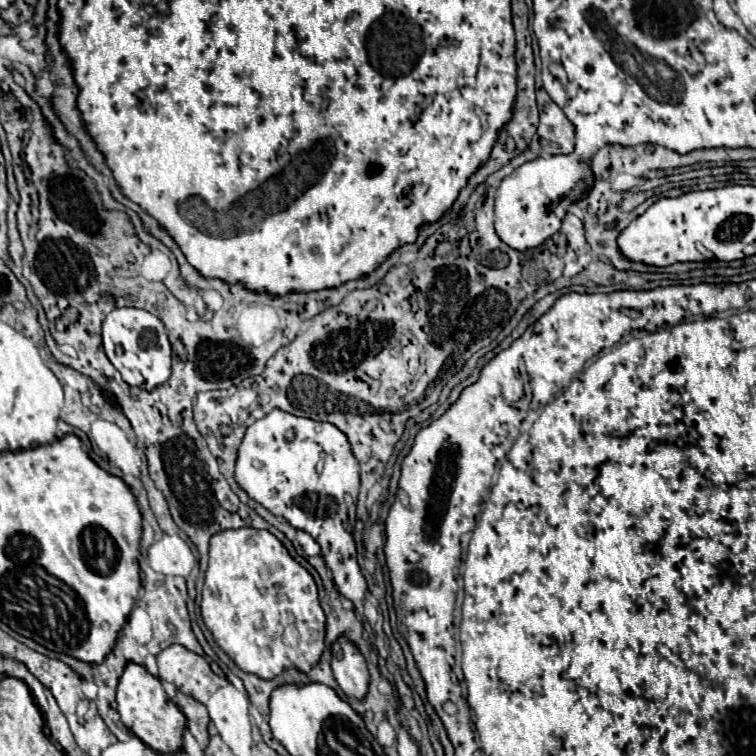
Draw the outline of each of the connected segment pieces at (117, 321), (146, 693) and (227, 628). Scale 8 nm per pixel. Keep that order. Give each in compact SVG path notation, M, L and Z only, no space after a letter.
M115 308L103 320L103 348L109 362L129 386L151 392L153 388L167 384L171 376L171 344L167 340L167 330L163 322L147 310Z
M127 664L123 676L119 678L117 712L121 722L157 754L177 754L181 750L187 718L173 702L169 702L159 678L151 676L143 666Z
M237 528L211 536L201 616L221 650L225 650L225 654L235 660L241 670L253 672L265 680L275 678L285 668L299 668L307 672L313 664L317 664L323 652L325 614L319 606L315 580L289 556L285 546L269 530Z

